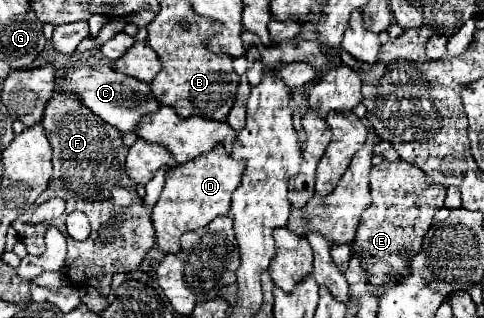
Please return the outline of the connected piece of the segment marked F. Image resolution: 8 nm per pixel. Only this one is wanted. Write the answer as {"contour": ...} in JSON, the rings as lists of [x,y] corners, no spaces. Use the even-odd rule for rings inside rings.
{"contour":[[[55,93],[51,97],[51,101],[47,103],[45,111],[43,111],[43,119],[41,125],[47,133],[47,139],[53,147],[53,175],[51,181],[47,185],[47,189],[39,195],[39,199],[35,201],[35,205],[51,199],[51,197],[61,197],[67,207],[65,207],[65,215],[69,215],[71,211],[81,211],[89,217],[91,221],[91,235],[85,241],[75,241],[69,235],[67,237],[67,261],[63,273],[69,277],[69,281],[73,285],[83,285],[83,287],[95,287],[103,297],[109,295],[109,287],[111,287],[111,277],[115,273],[129,273],[133,269],[139,267],[139,263],[143,261],[143,257],[147,255],[147,251],[153,247],[155,243],[155,231],[149,219],[149,209],[143,207],[141,197],[137,195],[137,185],[127,177],[125,173],[125,157],[127,157],[127,147],[123,145],[121,133],[117,129],[113,129],[111,125],[103,123],[101,117],[95,117],[91,113],[91,109],[87,109],[87,105],[83,105],[77,97],[71,97],[69,93]],[[103,223],[117,223],[123,225],[119,227],[119,235],[115,239],[111,239],[107,245],[103,245],[97,239],[97,229]]]}

